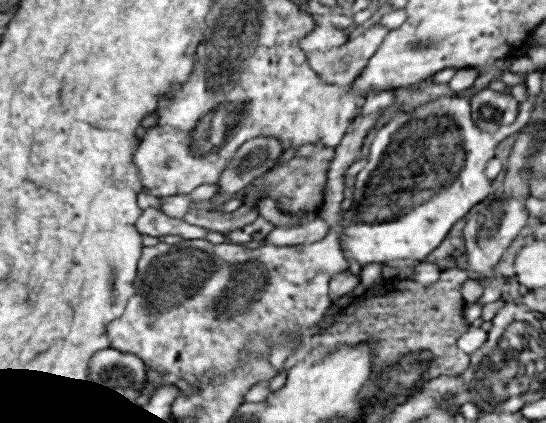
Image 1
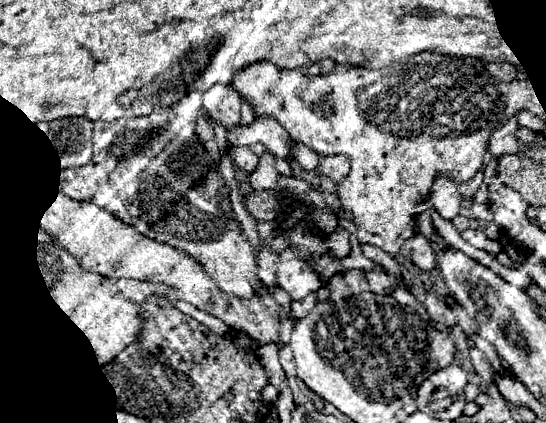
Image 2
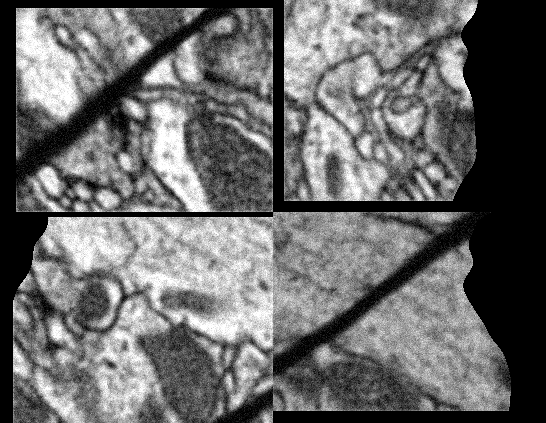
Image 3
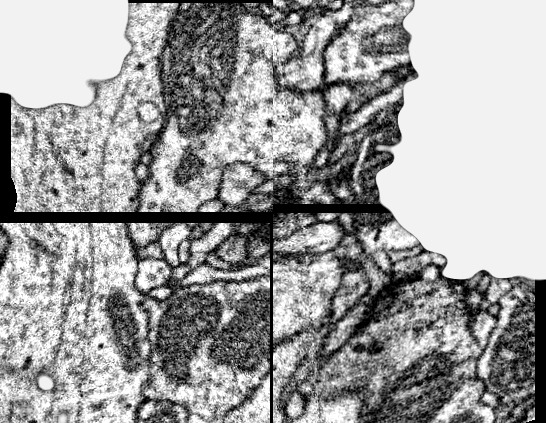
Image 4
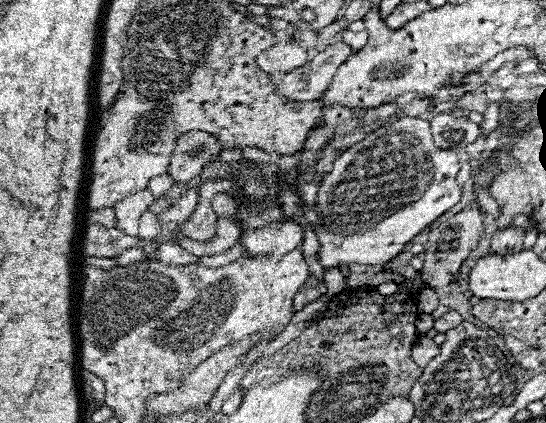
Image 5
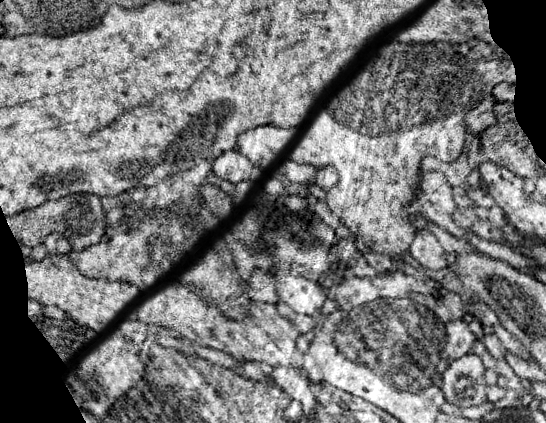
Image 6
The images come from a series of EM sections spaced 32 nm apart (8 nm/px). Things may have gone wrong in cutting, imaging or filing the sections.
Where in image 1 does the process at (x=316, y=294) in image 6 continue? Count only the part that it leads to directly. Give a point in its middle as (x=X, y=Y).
(x=311, y=231)

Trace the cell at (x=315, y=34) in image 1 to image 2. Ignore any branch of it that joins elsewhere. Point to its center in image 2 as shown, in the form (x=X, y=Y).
(x=444, y=198)

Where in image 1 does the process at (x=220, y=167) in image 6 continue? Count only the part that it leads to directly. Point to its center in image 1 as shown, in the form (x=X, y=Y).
(x=154, y=223)

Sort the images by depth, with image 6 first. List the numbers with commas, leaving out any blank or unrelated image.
6, 2, 4, 5, 3, 1

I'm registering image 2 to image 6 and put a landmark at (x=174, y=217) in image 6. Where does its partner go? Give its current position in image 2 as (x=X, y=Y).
(x=163, y=149)

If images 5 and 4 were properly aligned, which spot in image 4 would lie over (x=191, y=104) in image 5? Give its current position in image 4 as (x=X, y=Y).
(x=230, y=130)

